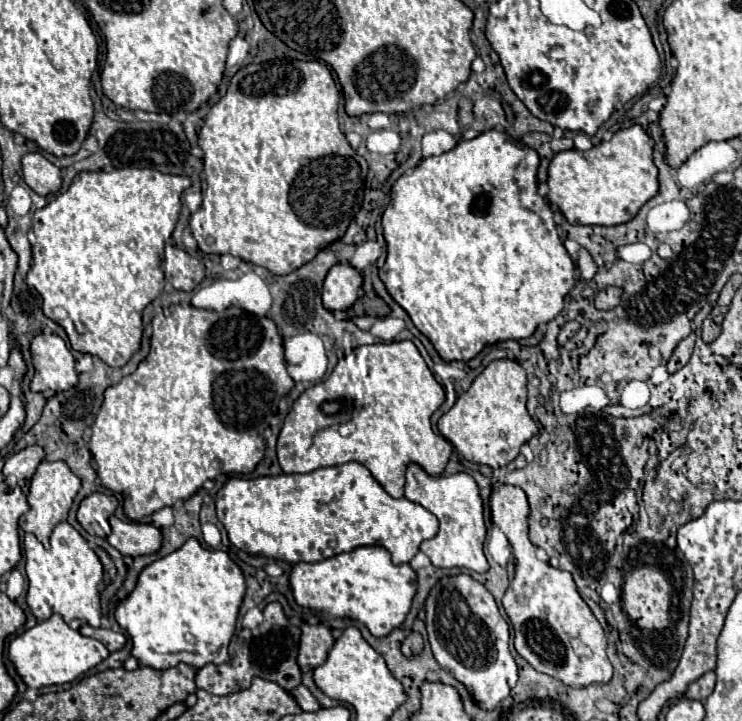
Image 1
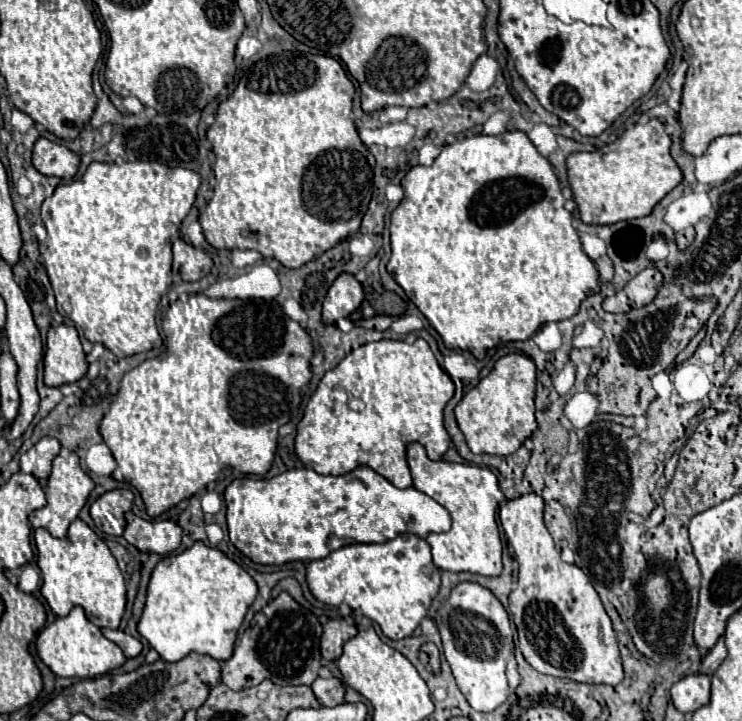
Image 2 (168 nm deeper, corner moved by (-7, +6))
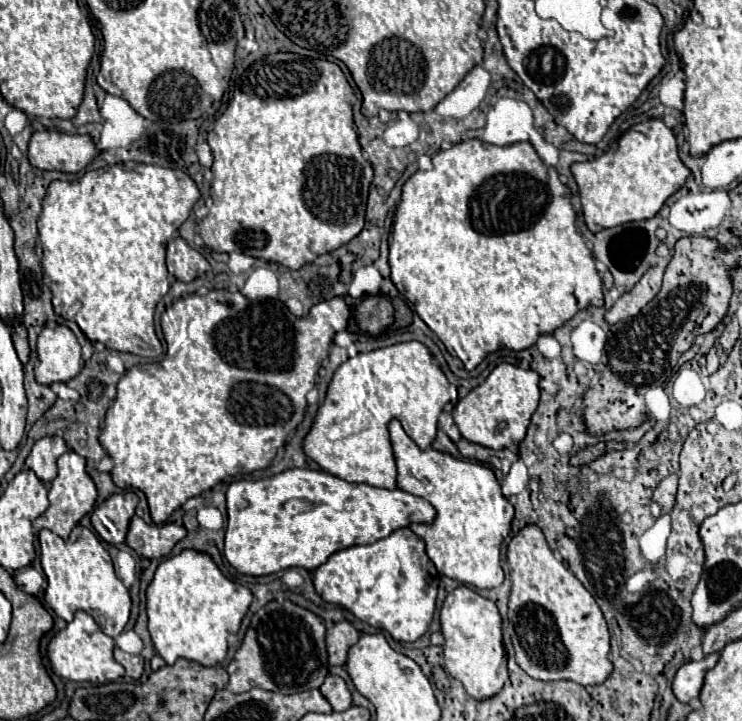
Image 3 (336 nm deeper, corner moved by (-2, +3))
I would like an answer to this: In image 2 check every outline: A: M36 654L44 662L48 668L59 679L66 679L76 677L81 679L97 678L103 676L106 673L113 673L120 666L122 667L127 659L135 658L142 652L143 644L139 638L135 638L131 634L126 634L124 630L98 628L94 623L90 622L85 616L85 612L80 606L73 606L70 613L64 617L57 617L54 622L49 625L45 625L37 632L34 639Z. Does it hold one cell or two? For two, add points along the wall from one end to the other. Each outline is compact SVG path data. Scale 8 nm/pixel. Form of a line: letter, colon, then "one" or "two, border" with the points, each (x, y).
A: two, border (101, 629), (101, 633), (119, 647), (126, 659)

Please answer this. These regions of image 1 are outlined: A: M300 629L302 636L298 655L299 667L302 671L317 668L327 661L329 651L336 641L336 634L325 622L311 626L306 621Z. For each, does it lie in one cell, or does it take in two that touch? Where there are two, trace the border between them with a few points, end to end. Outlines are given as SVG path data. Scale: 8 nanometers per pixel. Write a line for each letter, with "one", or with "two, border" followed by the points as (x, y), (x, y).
A: one

